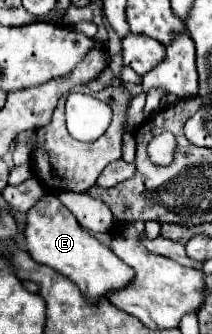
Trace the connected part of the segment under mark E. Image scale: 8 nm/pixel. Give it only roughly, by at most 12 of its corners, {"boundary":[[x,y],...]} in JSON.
{"boundary":[[54,194],[28,210],[32,260],[92,302],[134,278]]}

